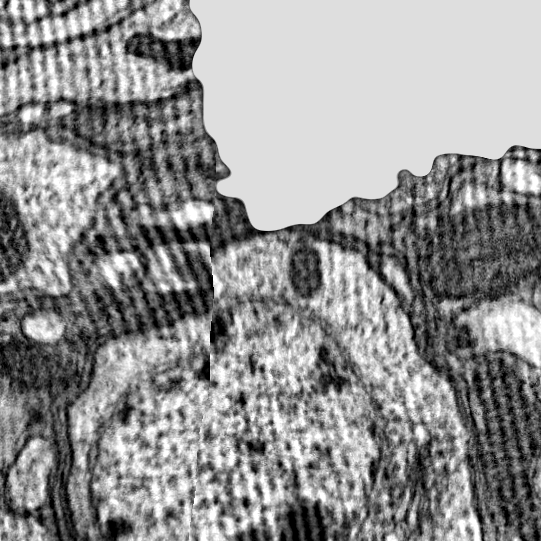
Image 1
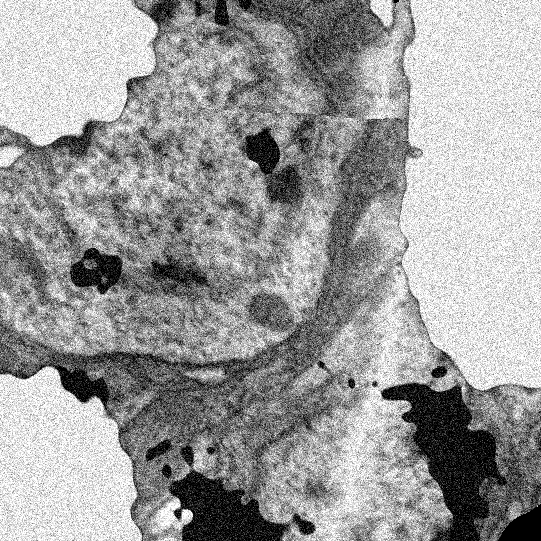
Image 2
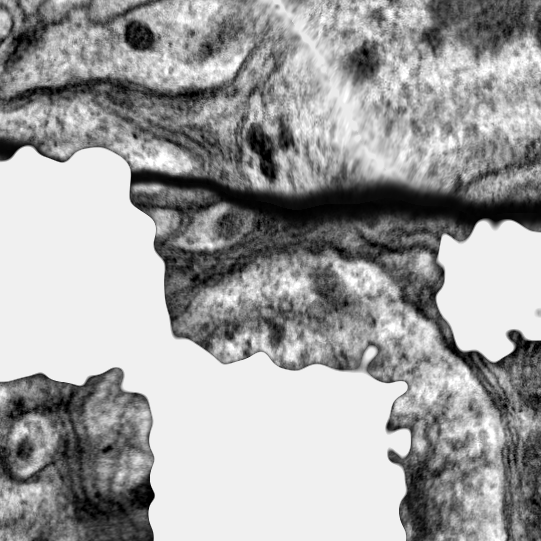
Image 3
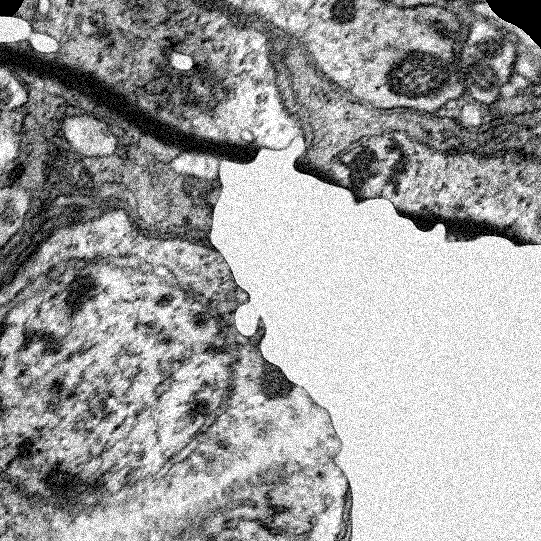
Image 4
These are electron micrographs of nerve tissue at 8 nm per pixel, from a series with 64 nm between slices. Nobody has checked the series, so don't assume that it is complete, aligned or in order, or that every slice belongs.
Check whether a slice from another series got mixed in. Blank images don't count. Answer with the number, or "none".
none

